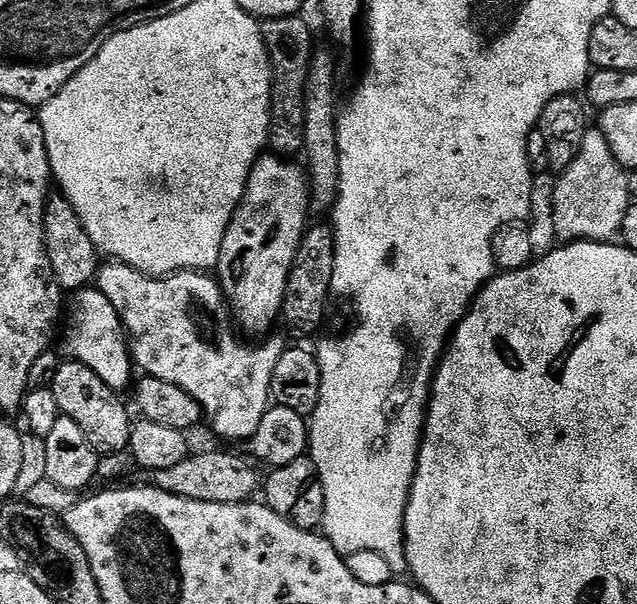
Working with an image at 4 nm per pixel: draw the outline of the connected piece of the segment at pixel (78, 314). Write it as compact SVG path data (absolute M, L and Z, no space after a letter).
M97 287L79 289L73 297L76 301L74 309L67 310L62 329L61 352L67 360L83 363L92 368L104 383L112 387L115 392L122 393L129 385L134 372L133 358L129 351L128 337L125 325L122 324L121 312L113 307L108 297Z

